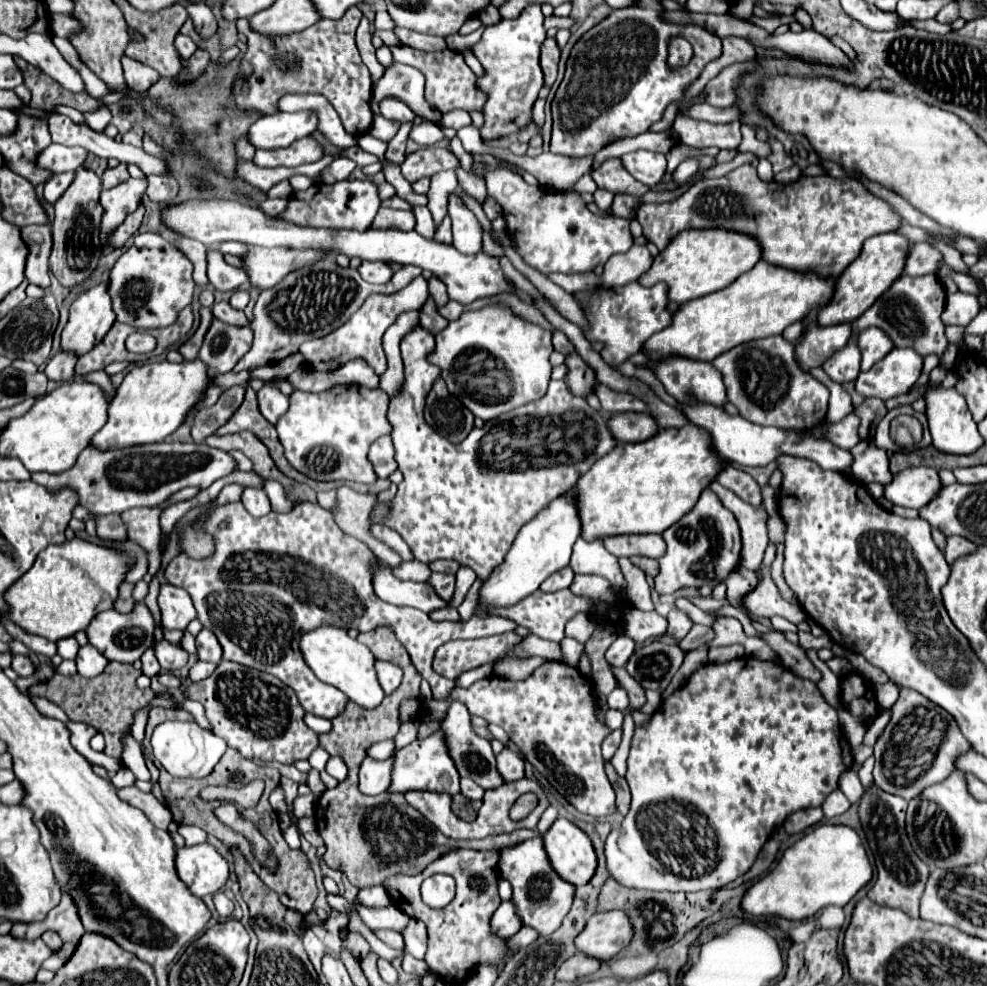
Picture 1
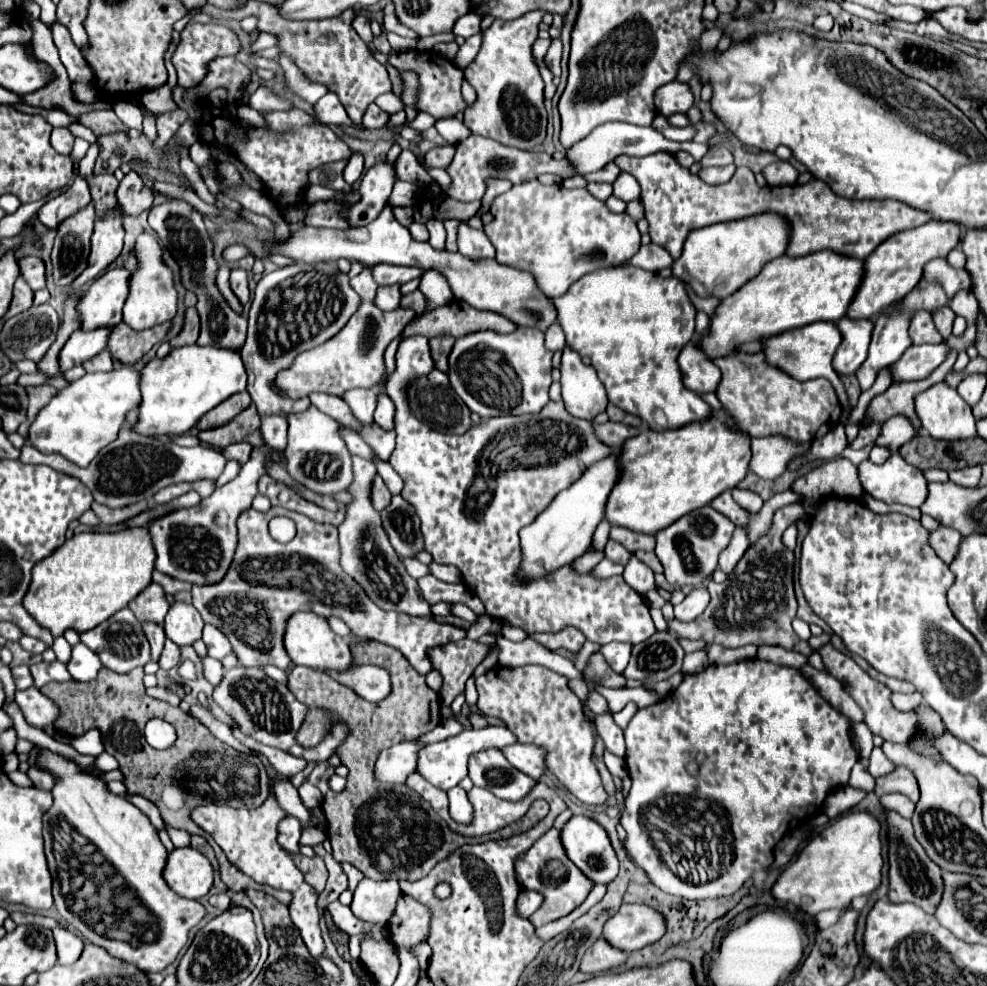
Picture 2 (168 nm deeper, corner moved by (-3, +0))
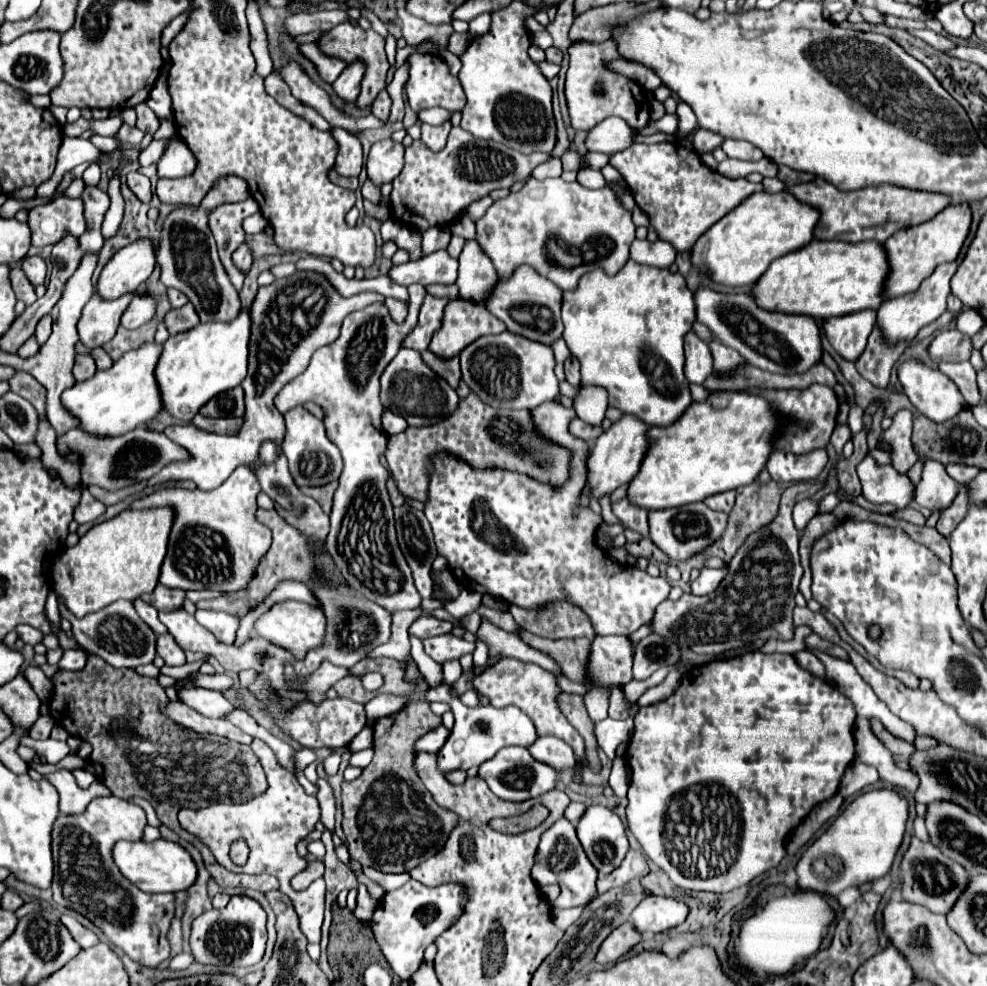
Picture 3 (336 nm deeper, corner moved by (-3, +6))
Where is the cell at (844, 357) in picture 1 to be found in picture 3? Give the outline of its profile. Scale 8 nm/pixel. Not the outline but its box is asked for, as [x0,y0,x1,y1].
[824,309,876,361]

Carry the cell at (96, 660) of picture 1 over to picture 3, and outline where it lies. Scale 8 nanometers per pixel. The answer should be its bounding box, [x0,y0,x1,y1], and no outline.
[58,649,88,671]

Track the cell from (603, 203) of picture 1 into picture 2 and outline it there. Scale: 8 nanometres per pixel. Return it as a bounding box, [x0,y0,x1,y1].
[588,183,612,201]

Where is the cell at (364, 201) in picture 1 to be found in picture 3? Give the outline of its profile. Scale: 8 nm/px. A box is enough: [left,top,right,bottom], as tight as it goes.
[368,139,404,183]

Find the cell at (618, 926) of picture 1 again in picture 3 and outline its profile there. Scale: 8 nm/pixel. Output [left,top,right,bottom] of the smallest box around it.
[632,895,690,933]

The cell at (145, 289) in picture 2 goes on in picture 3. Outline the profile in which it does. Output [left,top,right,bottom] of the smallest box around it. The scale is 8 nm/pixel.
[120,295,156,329]

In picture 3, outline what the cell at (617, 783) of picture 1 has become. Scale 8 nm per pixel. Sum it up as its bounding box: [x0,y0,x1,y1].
[558,693,600,771]

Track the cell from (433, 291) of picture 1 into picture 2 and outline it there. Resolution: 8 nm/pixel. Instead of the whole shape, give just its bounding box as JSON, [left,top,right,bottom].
[400,289,428,313]

